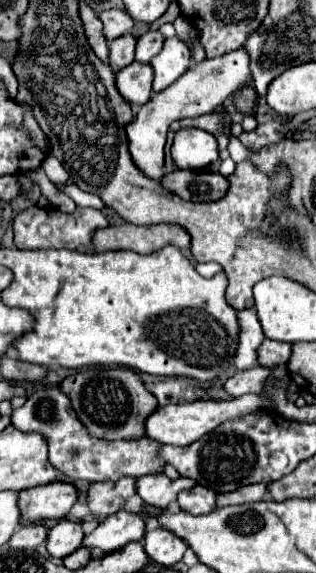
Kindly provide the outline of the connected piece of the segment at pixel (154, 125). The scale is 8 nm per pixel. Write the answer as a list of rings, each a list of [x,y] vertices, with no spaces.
[[[245,48],[227,52],[225,56],[219,56],[215,60],[203,60],[195,66],[191,66],[171,88],[165,88],[163,92],[155,92],[147,104],[141,106],[137,116],[125,126],[129,136],[129,152],[135,162],[135,166],[149,178],[159,180],[163,176],[163,162],[165,162],[165,142],[167,142],[167,130],[169,124],[187,116],[203,116],[213,112],[215,106],[221,106],[225,98],[229,98],[239,86],[251,84],[249,74],[249,60]]]

